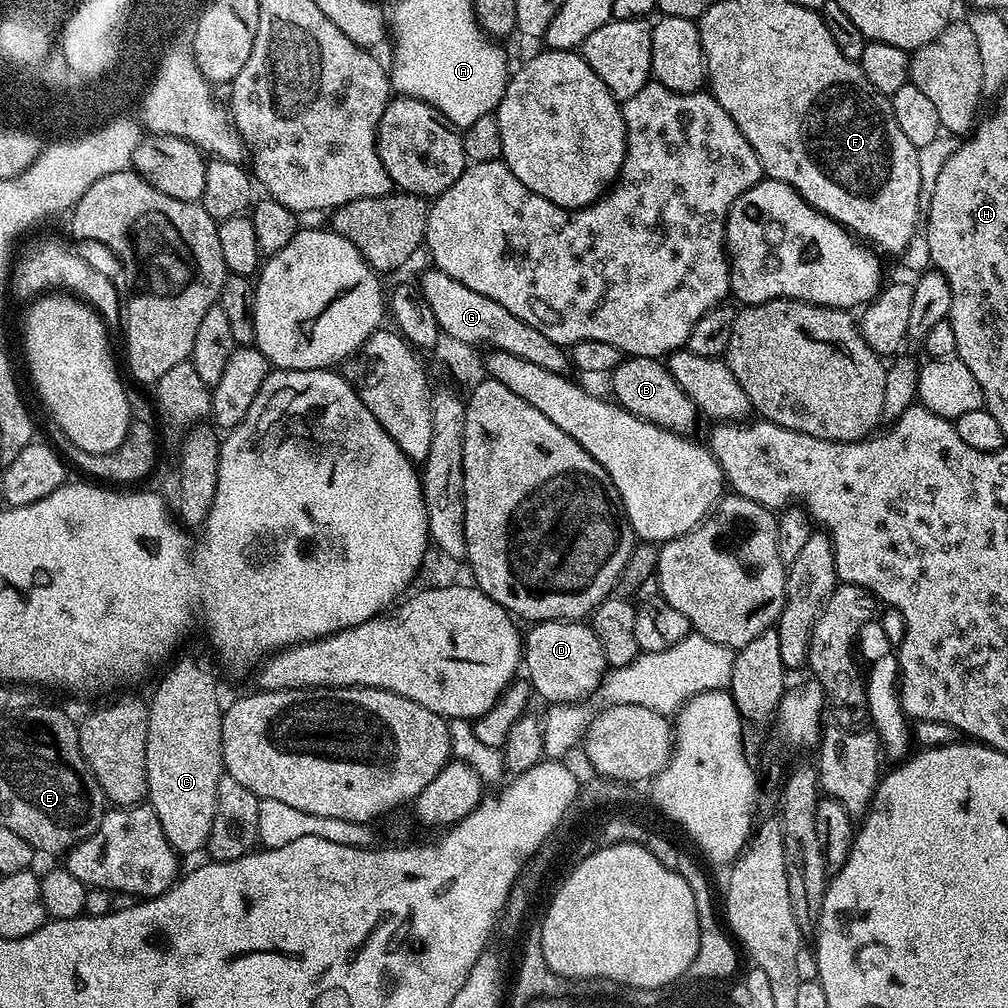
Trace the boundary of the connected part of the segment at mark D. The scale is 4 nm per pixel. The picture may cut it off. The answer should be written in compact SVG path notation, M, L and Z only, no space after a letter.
M541 620L533 623L532 628L522 640L522 668L526 679L532 685L532 691L537 697L549 700L549 705L578 704L587 701L587 696L597 691L604 681L610 665L602 654L602 642L594 634L591 623L579 620Z

